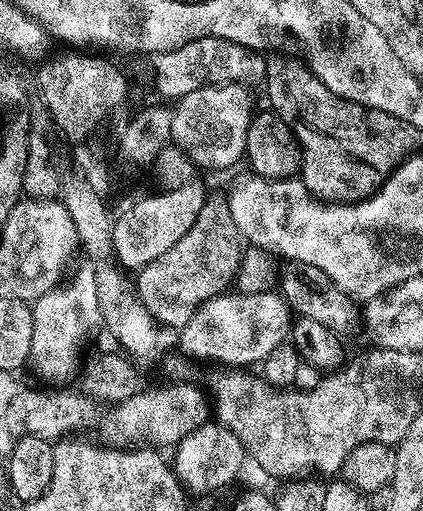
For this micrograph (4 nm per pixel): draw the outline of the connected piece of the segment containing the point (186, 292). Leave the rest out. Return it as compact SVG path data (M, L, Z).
M210 193L187 236L182 236L173 247L167 248L163 256L136 271L138 298L156 322L163 326L183 327L204 301L230 289L237 277L243 253L242 247L233 243L233 238L235 231L229 220L226 195Z

